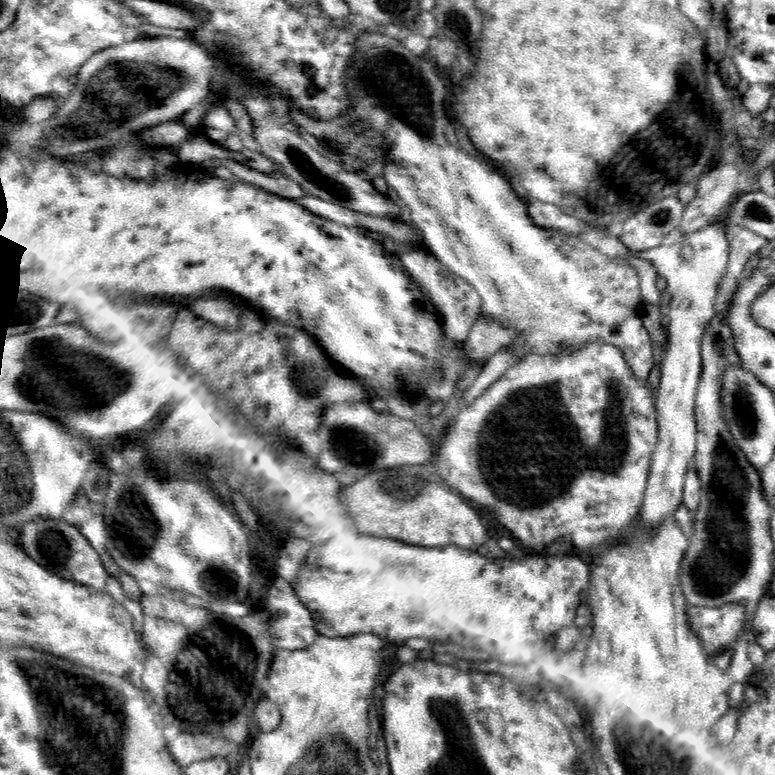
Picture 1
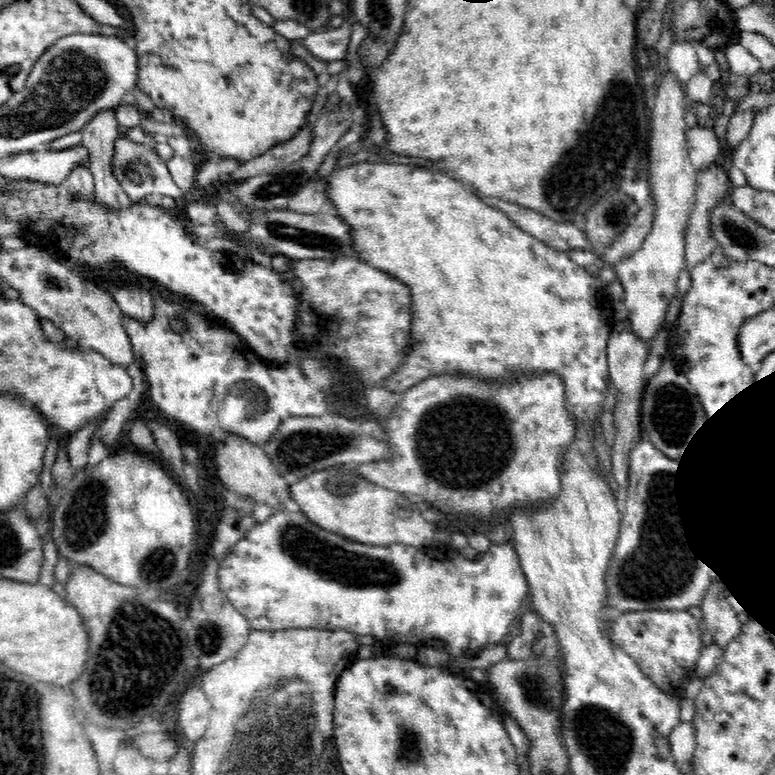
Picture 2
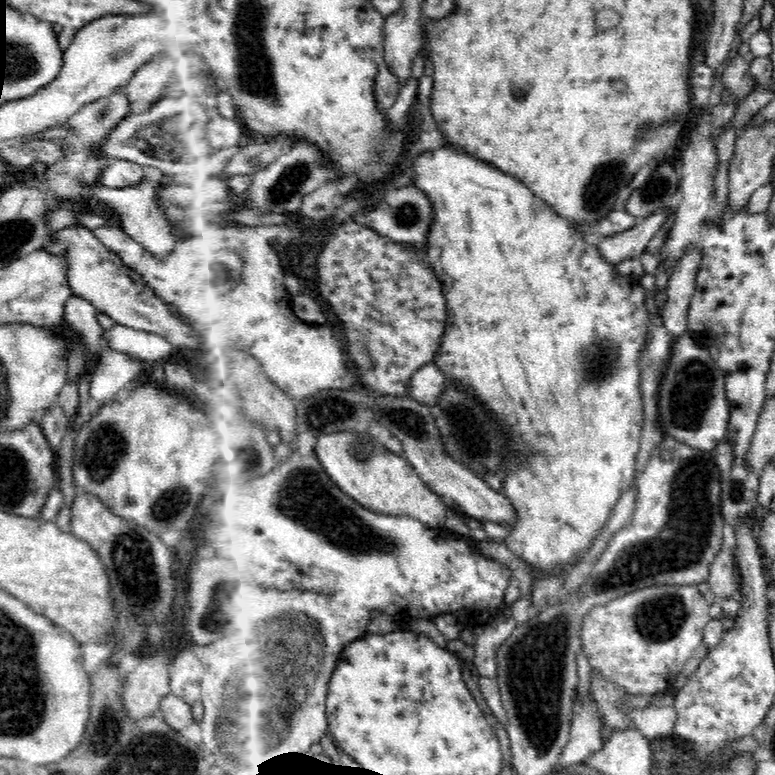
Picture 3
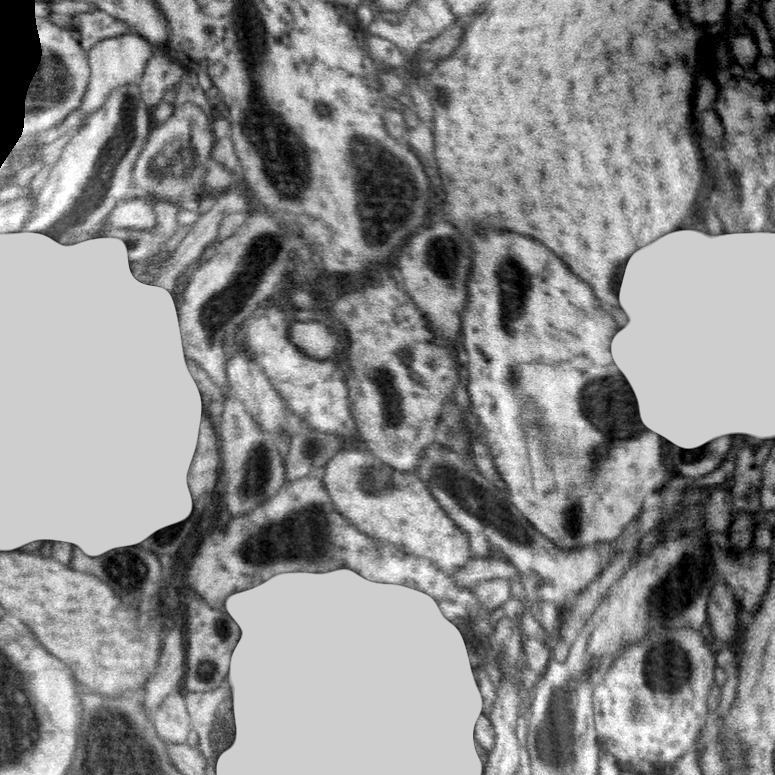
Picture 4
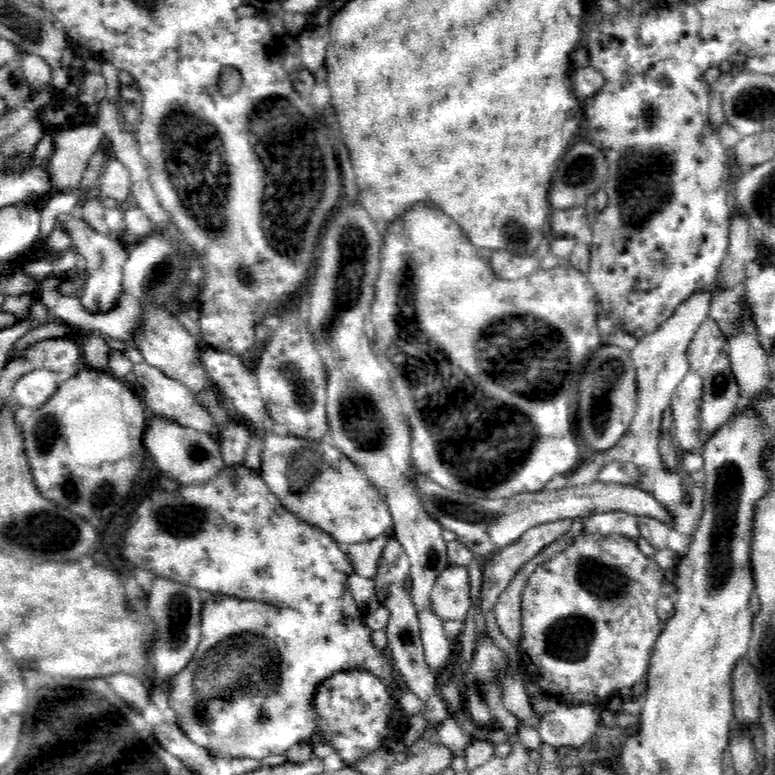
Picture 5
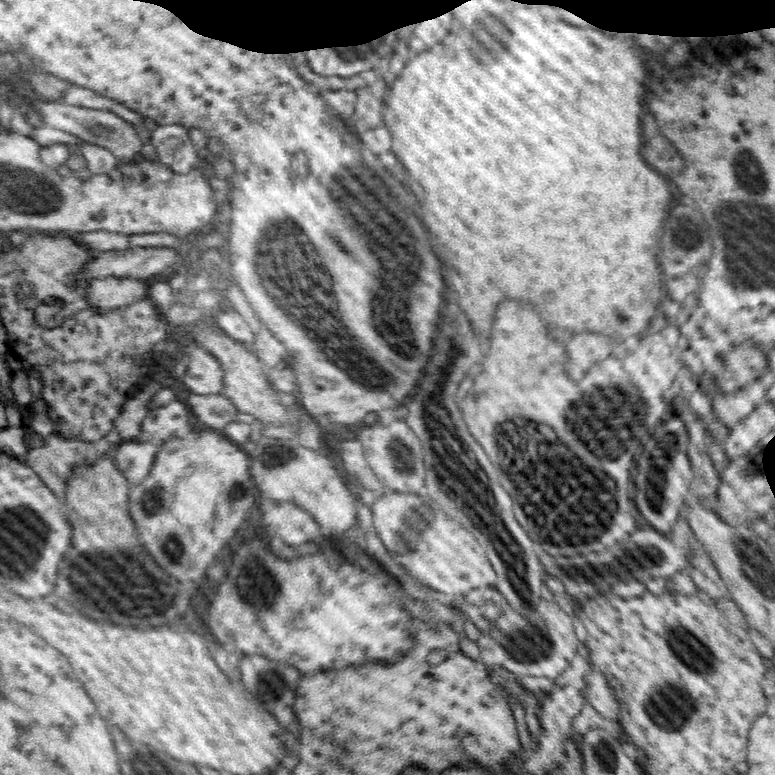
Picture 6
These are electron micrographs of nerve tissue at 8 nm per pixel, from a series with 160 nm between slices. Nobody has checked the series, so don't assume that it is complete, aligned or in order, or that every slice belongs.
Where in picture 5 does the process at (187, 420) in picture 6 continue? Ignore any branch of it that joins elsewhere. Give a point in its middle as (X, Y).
(54, 355)

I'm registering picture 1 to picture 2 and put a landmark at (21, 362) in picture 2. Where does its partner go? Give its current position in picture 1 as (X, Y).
(73, 372)

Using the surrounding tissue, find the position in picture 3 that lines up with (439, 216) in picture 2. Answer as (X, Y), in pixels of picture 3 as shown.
(485, 195)

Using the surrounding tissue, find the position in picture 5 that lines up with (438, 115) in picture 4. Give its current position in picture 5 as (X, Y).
(344, 74)

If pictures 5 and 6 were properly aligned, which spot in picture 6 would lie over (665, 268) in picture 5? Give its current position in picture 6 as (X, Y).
(767, 332)

